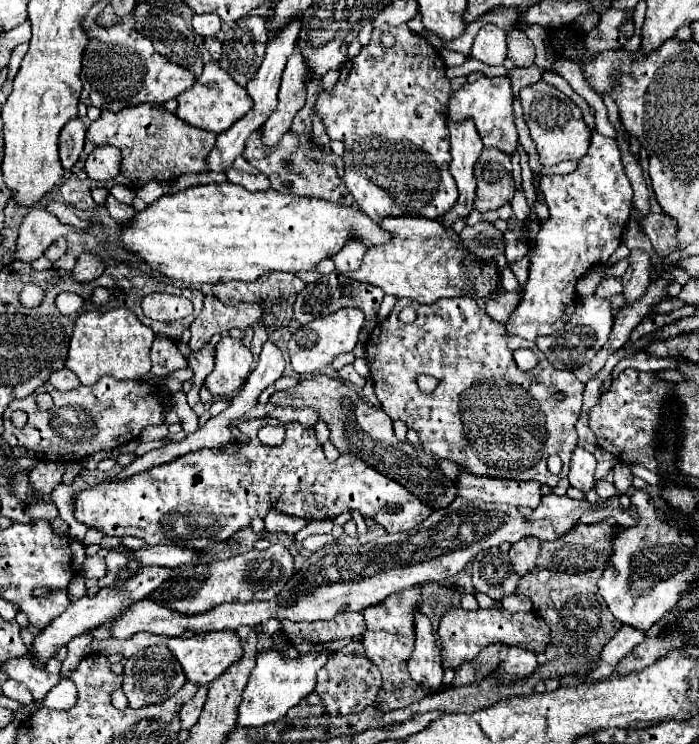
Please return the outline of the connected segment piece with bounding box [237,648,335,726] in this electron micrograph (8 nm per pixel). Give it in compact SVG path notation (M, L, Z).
M313 648L307 654L299 654L299 658L287 658L279 650L263 650L257 654L257 666L249 676L249 682L243 690L243 702L239 706L237 726L265 726L267 722L281 720L289 708L297 706L307 694L315 690L317 672L325 666L325 662L335 654L335 650L317 650Z

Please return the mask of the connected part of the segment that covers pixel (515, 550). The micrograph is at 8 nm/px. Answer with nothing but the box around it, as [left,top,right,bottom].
[509,538,539,576]

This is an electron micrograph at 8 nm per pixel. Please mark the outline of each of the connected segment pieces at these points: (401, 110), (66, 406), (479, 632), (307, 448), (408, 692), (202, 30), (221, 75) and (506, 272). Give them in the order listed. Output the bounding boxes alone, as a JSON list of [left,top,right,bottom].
[[315,24,457,222],[3,376,169,462],[439,608,551,668],[75,416,433,550],[363,586,427,712],[193,14,221,36],[175,62,251,134],[502,266,523,297]]

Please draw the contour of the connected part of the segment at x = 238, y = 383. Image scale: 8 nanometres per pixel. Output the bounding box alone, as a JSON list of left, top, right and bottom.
[203,336,253,396]

